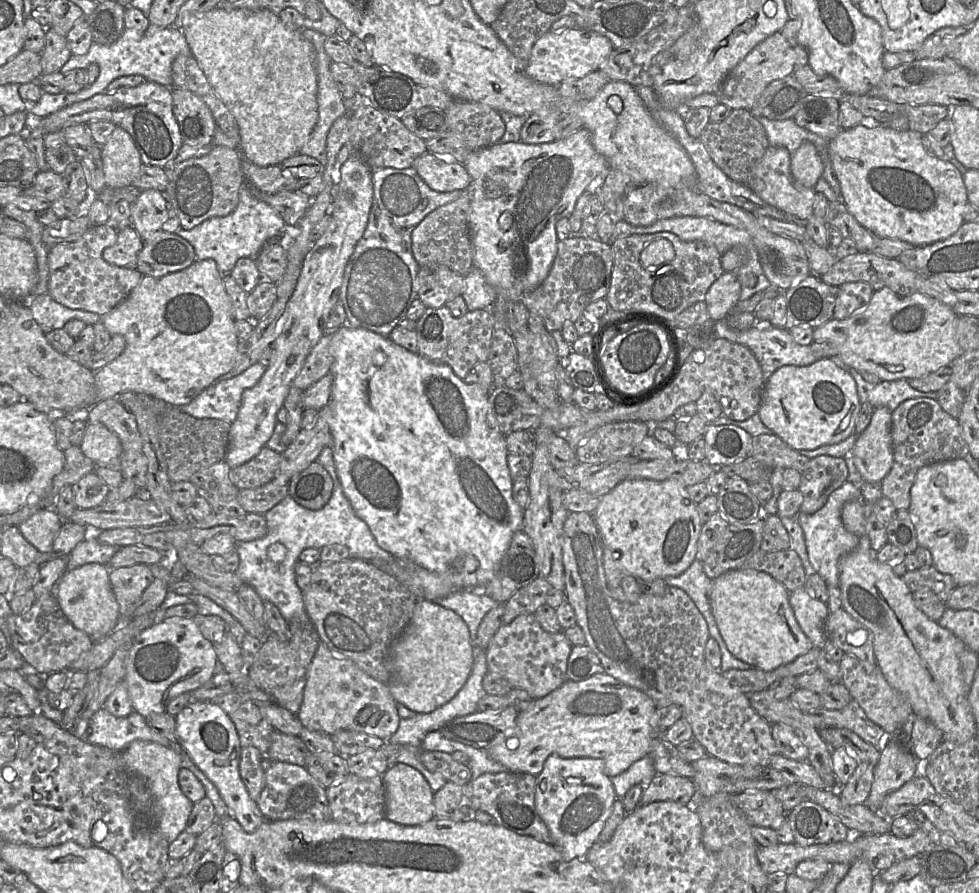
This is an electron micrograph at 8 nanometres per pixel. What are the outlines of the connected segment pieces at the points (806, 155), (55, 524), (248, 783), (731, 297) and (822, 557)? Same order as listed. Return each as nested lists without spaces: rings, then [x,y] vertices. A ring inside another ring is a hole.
[[[802,143],[791,155],[790,170],[794,180],[806,188],[814,188],[823,174],[823,163],[814,144]]]
[[[42,508],[18,528],[23,537],[43,554],[51,554],[53,542],[64,520],[53,508]]]
[[[253,746],[241,748],[239,773],[252,800],[258,801],[265,786],[265,755]]]
[[[724,272],[705,296],[709,318],[714,321],[726,320],[739,301],[741,284],[735,272]]]
[[[846,481],[829,495],[826,503],[816,512],[807,514],[798,511],[798,522],[804,534],[809,561],[815,572],[824,579],[827,586],[839,586],[840,560],[844,555],[856,549],[860,542],[858,536],[845,529],[841,519],[844,504],[851,500],[862,500],[866,506],[861,490],[853,483]]]

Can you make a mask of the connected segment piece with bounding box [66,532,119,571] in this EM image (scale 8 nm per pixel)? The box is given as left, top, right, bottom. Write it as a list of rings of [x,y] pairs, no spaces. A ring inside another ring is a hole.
[[[96,532],[79,543],[67,556],[66,571],[89,563],[99,563],[108,567],[111,558],[118,551],[119,547],[99,542]]]

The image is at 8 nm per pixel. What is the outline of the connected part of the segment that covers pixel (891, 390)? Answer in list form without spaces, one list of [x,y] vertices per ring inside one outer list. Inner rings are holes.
[[[838,356],[829,357],[839,367],[848,371],[854,378],[857,386],[857,394],[862,403],[869,403],[874,408],[886,407],[895,410],[902,402],[914,398],[931,398],[936,400],[936,392],[921,392],[912,388],[906,379],[893,381],[881,381],[879,383],[869,383],[855,369],[847,366]]]

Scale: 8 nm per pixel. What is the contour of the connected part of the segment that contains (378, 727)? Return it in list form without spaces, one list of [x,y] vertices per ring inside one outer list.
[[[320,641],[307,673],[303,701],[297,713],[303,727],[327,735],[350,730],[387,742],[399,726],[397,708],[387,684],[367,675],[350,659],[335,656]]]

